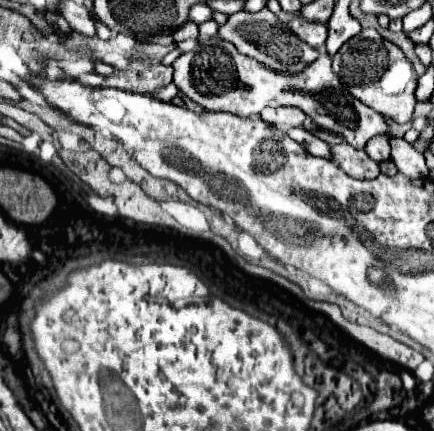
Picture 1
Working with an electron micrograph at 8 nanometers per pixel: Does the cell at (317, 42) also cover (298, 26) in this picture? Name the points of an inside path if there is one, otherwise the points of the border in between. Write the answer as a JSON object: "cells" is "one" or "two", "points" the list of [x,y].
{"cells":"one","points":[[310,31]]}

